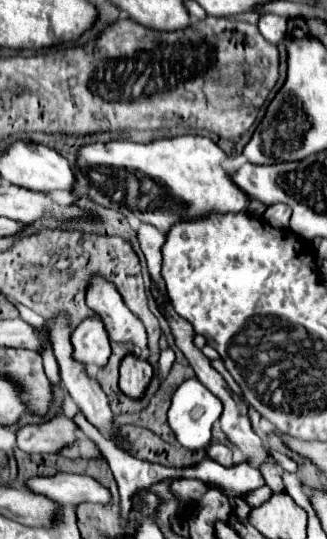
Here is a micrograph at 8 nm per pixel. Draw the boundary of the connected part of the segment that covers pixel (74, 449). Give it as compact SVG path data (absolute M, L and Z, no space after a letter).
M84 434L78 438L82 438L82 442L78 442L78 446L70 446L70 450L62 450L62 456L68 456L68 458L76 458L76 456L96 458L96 456L100 456L100 452L92 440L88 440Z

